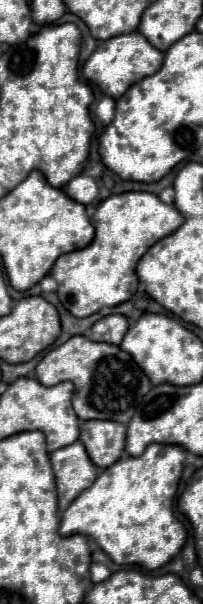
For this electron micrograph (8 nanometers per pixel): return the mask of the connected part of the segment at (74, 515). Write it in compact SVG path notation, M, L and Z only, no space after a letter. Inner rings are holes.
M152 443L140 457L124 457L116 461L112 467L104 469L92 487L84 489L64 511L60 523L60 535L86 535L92 537L102 551L118 565L140 565L144 569L158 569L166 565L184 545L186 529L174 517L174 497L178 491L178 481L182 475L182 461L186 451L176 445L160 445Z

